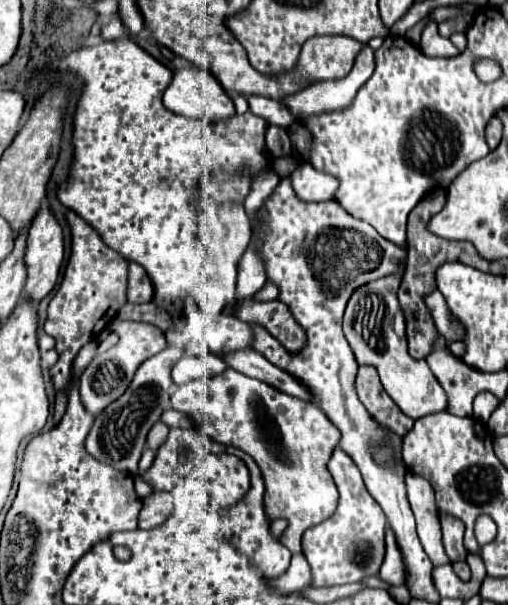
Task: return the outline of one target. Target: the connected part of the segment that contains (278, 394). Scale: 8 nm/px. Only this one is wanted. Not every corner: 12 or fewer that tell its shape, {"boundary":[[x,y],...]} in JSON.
{"boundary":[[230,367],[174,387],[172,409],[242,449],[280,543],[328,519],[340,441],[316,405]]}

